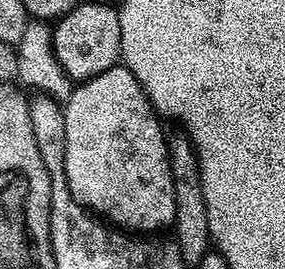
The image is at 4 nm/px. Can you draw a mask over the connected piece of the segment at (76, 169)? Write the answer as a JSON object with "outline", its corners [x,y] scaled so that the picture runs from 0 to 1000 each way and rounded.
{"outline":[[[407,242],[368,257],[368,271],[340,271],[323,294],[295,294],[274,312],[277,323],[221,398],[228,435],[228,658],[242,688],[242,717],[284,766],[302,770],[309,788],[358,807],[379,833],[428,851],[446,866],[558,866],[568,844],[596,848],[614,822],[614,732],[607,710],[607,643],[593,613],[593,569],[586,565],[586,502],[572,487],[575,461],[561,431],[547,428],[516,353],[502,342],[502,320],[467,286],[449,249]]]}

